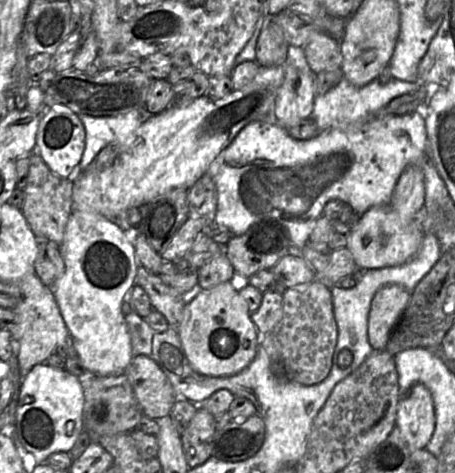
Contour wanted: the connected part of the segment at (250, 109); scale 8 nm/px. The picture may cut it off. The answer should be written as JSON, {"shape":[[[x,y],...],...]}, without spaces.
{"shape":[[[289,45],[288,48],[283,64],[261,67],[252,82],[243,89],[234,90],[221,99],[203,95],[184,107],[170,106],[145,120],[136,131],[133,145],[120,152],[110,166],[102,170],[87,168],[74,175],[73,211],[88,211],[114,218],[120,212],[149,203],[172,189],[189,189],[247,124],[254,121],[277,123],[273,113],[285,66],[309,66],[302,47]]]}

